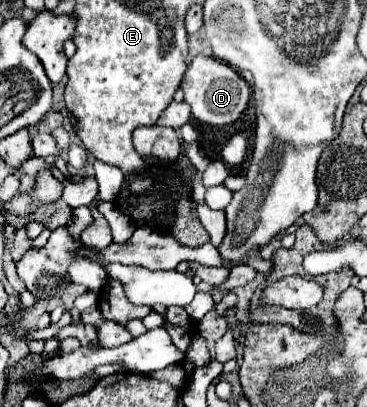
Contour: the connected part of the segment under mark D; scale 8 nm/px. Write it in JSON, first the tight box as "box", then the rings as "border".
{"box":[181,55,251,127],"border":[[[205,55],[193,57],[181,81],[181,89],[185,93],[185,101],[191,105],[193,117],[201,123],[215,125],[215,127],[235,123],[239,115],[245,111],[247,101],[251,97],[251,89],[247,81],[243,81],[243,77],[239,77],[229,65]]]}

